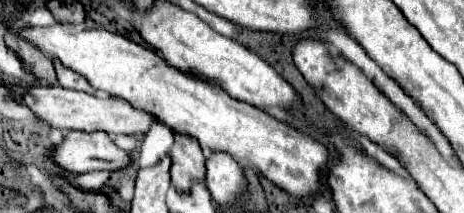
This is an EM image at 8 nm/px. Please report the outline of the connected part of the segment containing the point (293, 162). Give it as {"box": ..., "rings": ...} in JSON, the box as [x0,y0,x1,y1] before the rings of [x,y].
{"box":[17,23,329,197],"rings":[[[53,23],[47,27],[29,25],[21,27],[17,35],[43,51],[45,57],[59,59],[63,67],[83,75],[91,87],[155,115],[161,123],[179,133],[195,137],[203,149],[225,151],[237,161],[243,157],[249,159],[259,173],[291,195],[313,197],[321,193],[321,169],[329,163],[325,145],[261,109],[229,97],[219,85],[171,67],[155,51],[105,29],[75,33],[67,23]]]}

